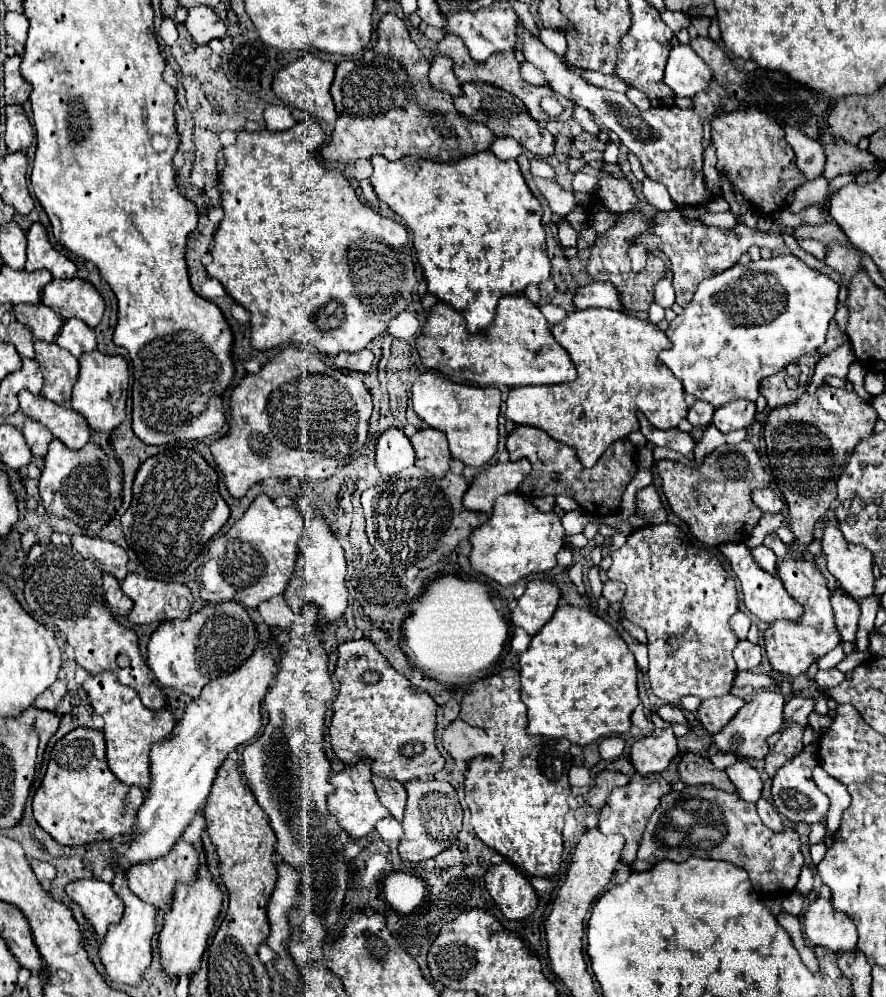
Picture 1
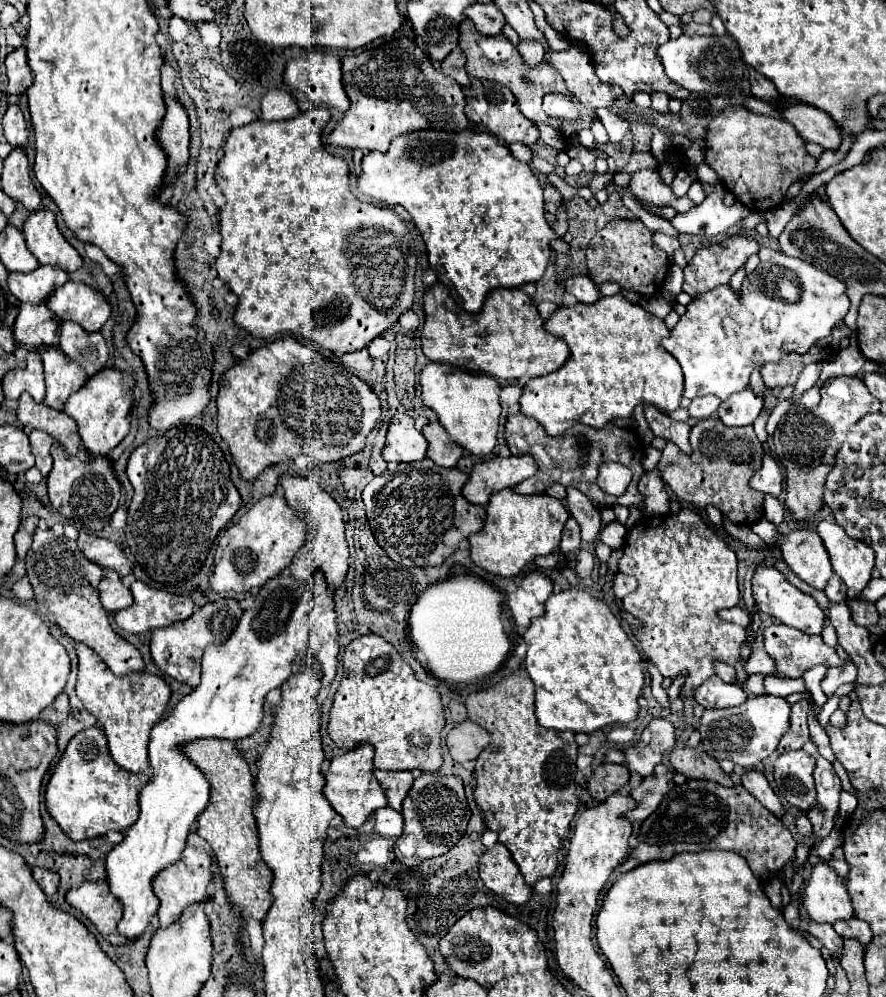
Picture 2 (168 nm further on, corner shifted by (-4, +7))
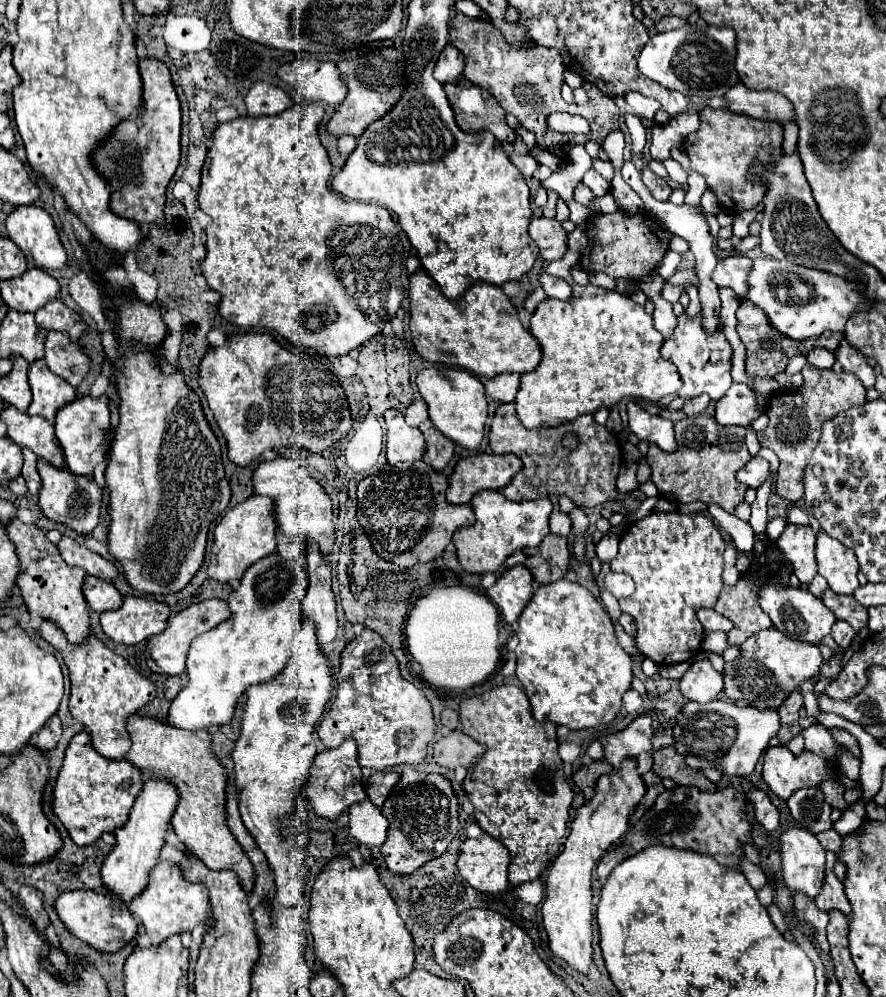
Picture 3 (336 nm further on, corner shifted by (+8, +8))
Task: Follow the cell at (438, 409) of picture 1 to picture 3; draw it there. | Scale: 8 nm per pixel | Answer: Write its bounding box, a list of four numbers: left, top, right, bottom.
[417,367,487,451]

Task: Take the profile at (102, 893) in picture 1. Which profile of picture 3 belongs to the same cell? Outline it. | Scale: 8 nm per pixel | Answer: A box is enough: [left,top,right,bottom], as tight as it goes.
[55,889,137,953]

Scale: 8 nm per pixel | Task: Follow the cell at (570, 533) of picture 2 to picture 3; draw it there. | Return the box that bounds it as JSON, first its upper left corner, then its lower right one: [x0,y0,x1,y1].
[551,509,571,537]

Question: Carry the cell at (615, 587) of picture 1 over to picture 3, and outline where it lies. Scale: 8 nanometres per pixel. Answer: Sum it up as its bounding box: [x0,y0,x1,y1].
[605,573,635,599]

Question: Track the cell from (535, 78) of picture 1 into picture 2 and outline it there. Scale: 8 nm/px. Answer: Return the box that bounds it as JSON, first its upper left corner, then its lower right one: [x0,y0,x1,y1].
[517,38,545,66]

